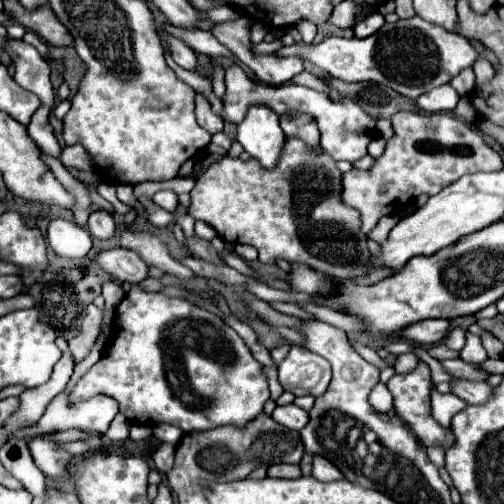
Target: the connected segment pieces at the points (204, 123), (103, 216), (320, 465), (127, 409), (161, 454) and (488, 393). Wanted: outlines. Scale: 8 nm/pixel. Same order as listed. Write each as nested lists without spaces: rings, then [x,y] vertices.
[[[200,93],[196,95],[196,117],[198,117],[198,125],[204,127],[210,135],[220,133],[224,129],[224,121],[216,113],[212,113],[210,103]]]
[[[102,209],[90,213],[90,221],[88,221],[88,231],[92,237],[96,239],[112,239],[114,237],[114,231],[116,231],[116,223],[114,223],[114,217]]]
[[[314,455],[312,475],[318,481],[336,481],[336,479],[342,479],[342,473],[330,461],[326,461],[324,457],[318,457],[318,455]]]
[[[132,285],[116,309],[116,333],[108,343],[102,359],[80,377],[70,399],[82,401],[94,395],[110,395],[120,403],[120,413],[142,423],[170,423],[182,431],[206,431],[220,425],[242,427],[252,421],[266,403],[268,383],[262,365],[252,357],[240,335],[228,327],[222,317],[192,305],[180,297],[146,293]]]
[[[162,443],[158,446],[157,450],[152,453],[154,465],[156,465],[156,469],[158,469],[160,473],[168,473],[170,467],[173,467],[175,451],[175,446]]]
[[[456,379],[452,381],[452,391],[464,399],[470,405],[482,405],[486,401],[490,401],[492,397],[492,385],[488,383],[474,383],[474,381],[464,381],[464,379]]]

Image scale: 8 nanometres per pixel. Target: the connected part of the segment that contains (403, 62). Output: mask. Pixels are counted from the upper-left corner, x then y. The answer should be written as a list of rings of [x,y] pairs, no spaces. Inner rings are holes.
[[[422,17],[400,19],[396,23],[384,23],[380,31],[366,39],[358,37],[326,37],[320,43],[294,43],[274,53],[276,57],[300,57],[326,71],[330,77],[356,83],[372,81],[390,89],[434,89],[450,83],[462,69],[472,67],[478,59],[474,45],[452,31],[446,31]]]

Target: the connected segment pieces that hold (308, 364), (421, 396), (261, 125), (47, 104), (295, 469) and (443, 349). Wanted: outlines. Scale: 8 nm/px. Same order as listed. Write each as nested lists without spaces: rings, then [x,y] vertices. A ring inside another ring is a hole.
[[[292,345],[288,357],[278,365],[278,379],[284,391],[318,397],[330,383],[330,363],[304,347]]]
[[[418,361],[416,369],[402,373],[402,375],[394,375],[388,383],[386,383],[388,391],[394,397],[394,411],[396,415],[402,419],[402,423],[418,437],[418,441],[422,443],[422,447],[432,447],[438,445],[442,449],[450,449],[454,445],[454,435],[452,429],[444,429],[440,423],[436,423],[436,419],[432,417],[432,409],[430,409],[430,393],[432,393],[432,379],[430,379],[430,367],[424,361]]]
[[[264,105],[250,107],[244,121],[238,123],[238,141],[264,169],[274,169],[284,147],[284,133],[278,125],[278,115]]]
[[[54,97],[52,99],[42,99],[42,109],[38,109],[36,115],[32,117],[32,121],[28,125],[28,133],[46,155],[50,155],[54,159],[60,159],[62,149],[60,149],[60,145],[58,145],[58,141],[52,133],[52,127],[48,123],[48,115],[50,115],[52,105],[54,105]]]
[[[278,463],[278,465],[272,465],[272,467],[268,469],[268,475],[270,475],[270,477],[284,477],[284,479],[302,477],[300,465],[292,465],[292,463]]]
[[[436,343],[436,345],[432,345],[432,347],[428,349],[428,353],[430,353],[430,357],[434,357],[434,359],[438,359],[438,361],[458,357],[458,353],[452,351],[452,349],[448,349],[444,343]]]

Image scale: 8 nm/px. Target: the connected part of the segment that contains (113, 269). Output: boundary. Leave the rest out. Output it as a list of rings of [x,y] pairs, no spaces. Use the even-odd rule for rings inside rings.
[[[106,249],[96,253],[98,267],[102,267],[112,279],[116,281],[128,281],[128,283],[140,283],[148,277],[148,265],[140,259],[138,253],[128,249]]]

